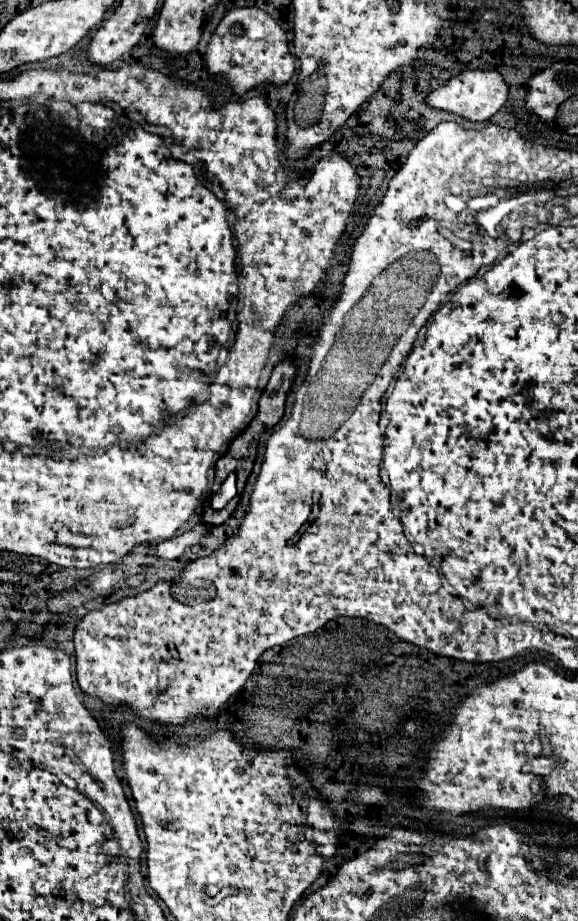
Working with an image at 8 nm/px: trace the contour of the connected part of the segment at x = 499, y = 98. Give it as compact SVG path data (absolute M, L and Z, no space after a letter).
M464 70L458 76L450 78L444 86L432 90L430 96L426 98L426 104L436 110L458 114L472 122L486 122L504 106L506 98L508 98L508 86L496 70Z

